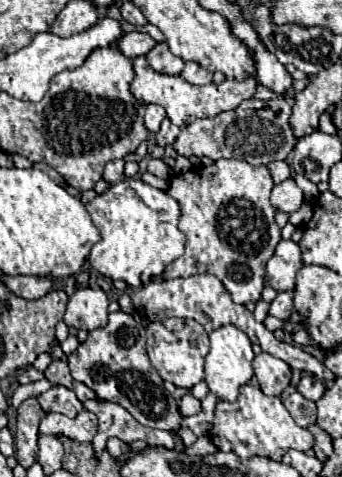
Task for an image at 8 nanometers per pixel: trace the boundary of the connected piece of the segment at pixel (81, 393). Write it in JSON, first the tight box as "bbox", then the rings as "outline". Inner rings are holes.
{"bbox":[74,382,98,402],"outline":[[[74,382],[74,392],[76,392],[76,396],[78,396],[78,400],[80,400],[80,402],[96,400],[96,398],[98,398],[98,396],[96,396],[96,392],[94,392],[92,388],[88,388],[86,384],[82,384],[82,382]]]}

